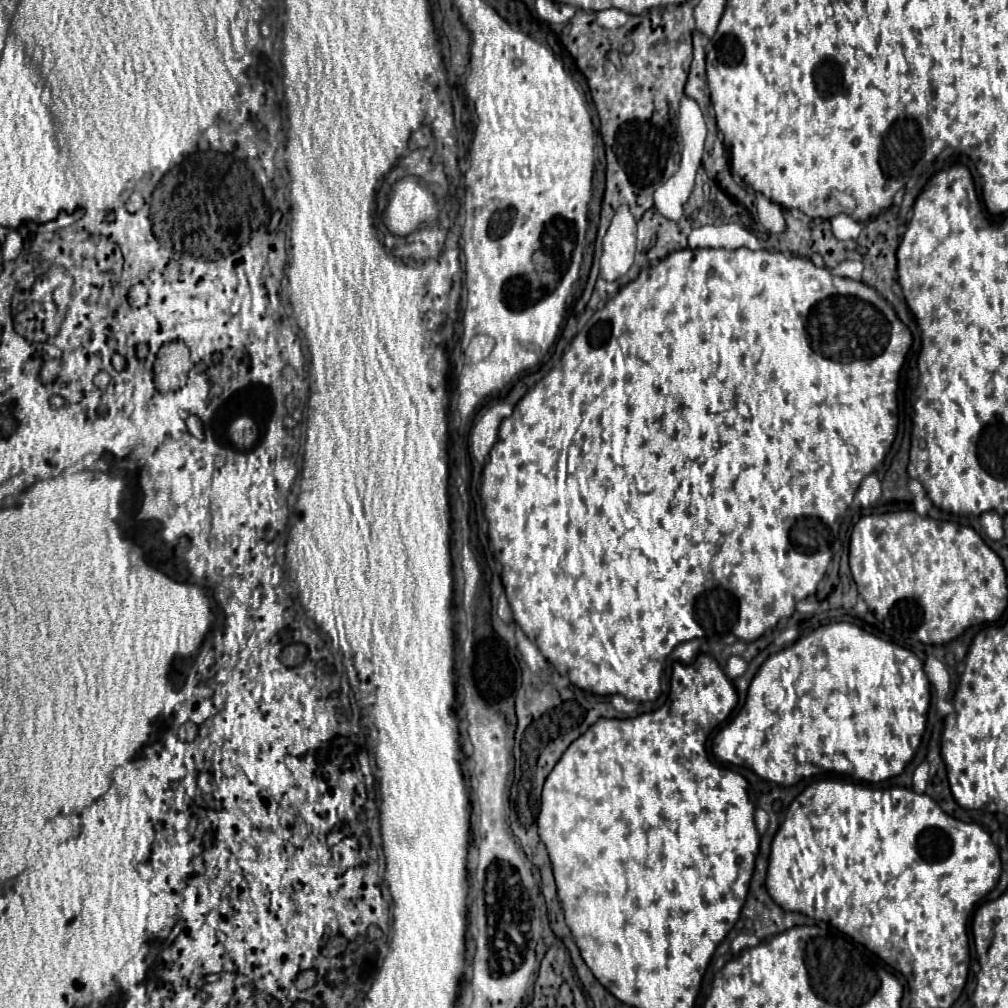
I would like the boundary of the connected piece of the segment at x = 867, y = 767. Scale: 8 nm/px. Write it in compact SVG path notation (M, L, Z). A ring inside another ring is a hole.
M839 621L839 623L829 623L823 625L815 631L811 631L809 635L799 637L793 645L785 647L779 653L773 653L757 671L757 675L753 677L751 685L749 685L749 693L747 693L747 701L743 705L743 709L737 713L737 717L733 721L729 721L713 739L713 755L717 761L723 763L731 763L731 765L739 765L739 767L749 767L753 769L759 777L767 779L767 781L775 781L779 785L795 785L797 781L805 779L805 777L813 777L813 775L827 775L827 773L837 773L837 775L845 775L851 777L855 781L865 781L865 783L881 783L885 779L891 779L895 775L899 775L905 765L911 761L911 757L915 755L919 743L921 743L921 735L925 731L925 715L929 709L929 679L923 671L923 663L915 657L913 651L903 649L895 643L883 641L867 631L863 631L857 625Z

